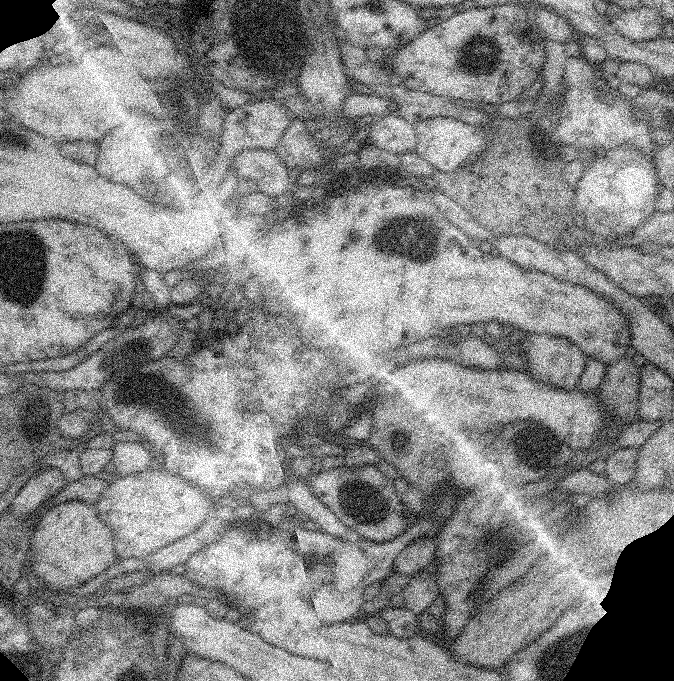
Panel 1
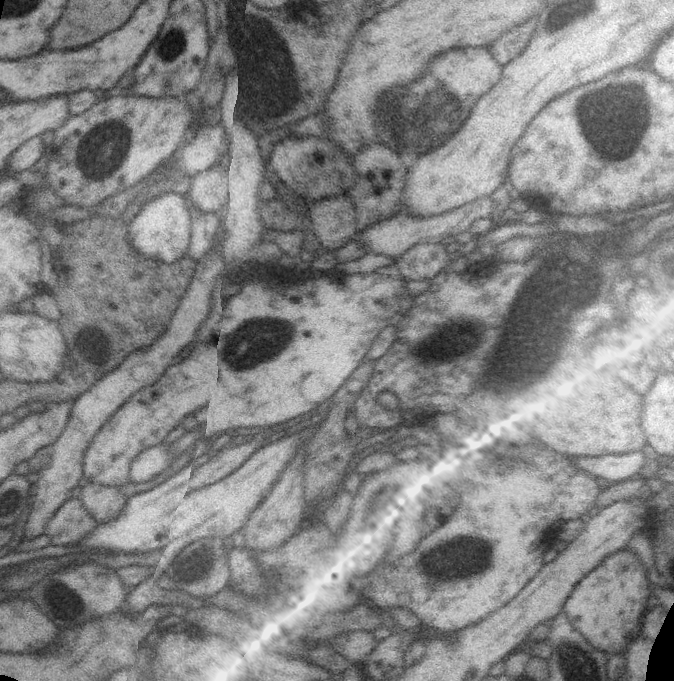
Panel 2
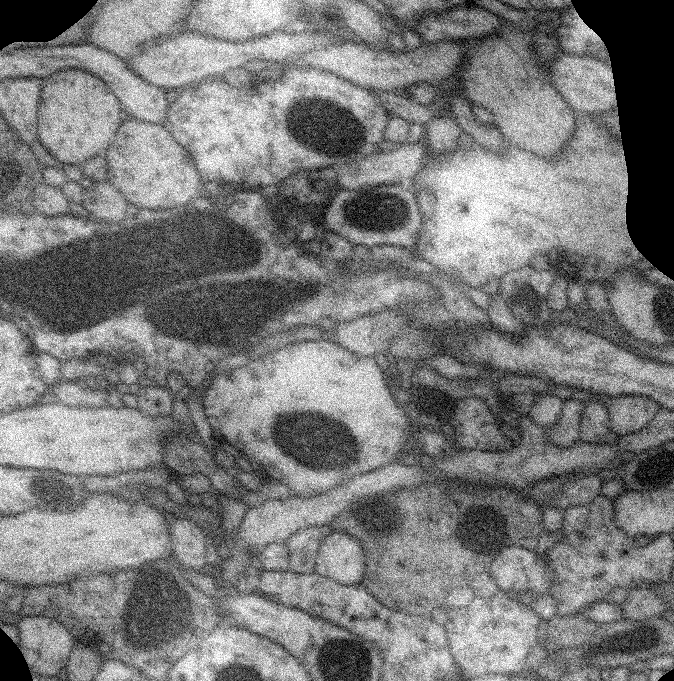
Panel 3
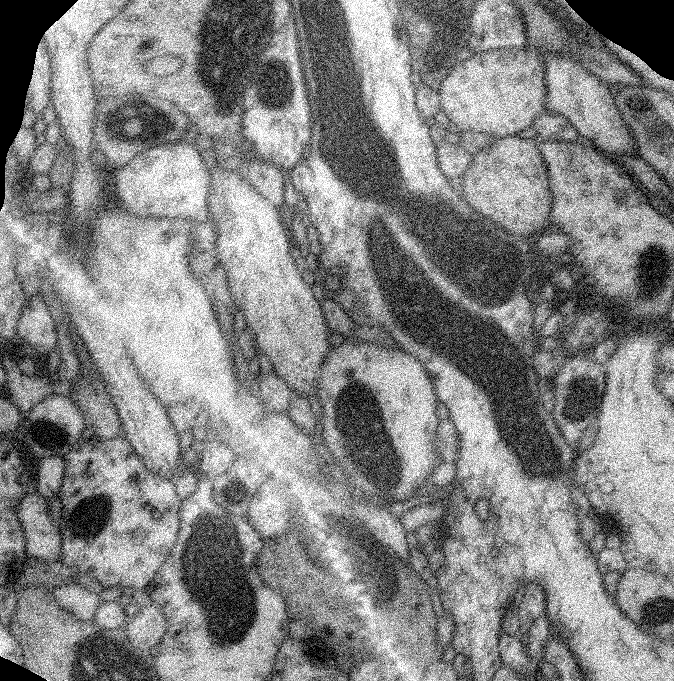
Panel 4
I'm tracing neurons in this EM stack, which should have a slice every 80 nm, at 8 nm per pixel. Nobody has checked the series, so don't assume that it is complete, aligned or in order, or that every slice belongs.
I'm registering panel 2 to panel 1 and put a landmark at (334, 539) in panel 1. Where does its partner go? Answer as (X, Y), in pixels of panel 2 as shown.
(419, 541)

